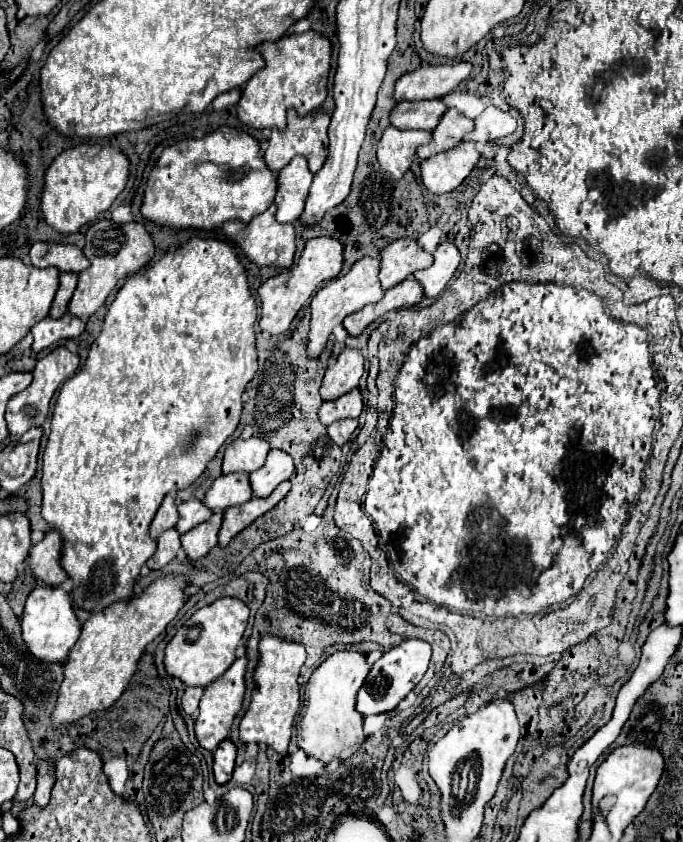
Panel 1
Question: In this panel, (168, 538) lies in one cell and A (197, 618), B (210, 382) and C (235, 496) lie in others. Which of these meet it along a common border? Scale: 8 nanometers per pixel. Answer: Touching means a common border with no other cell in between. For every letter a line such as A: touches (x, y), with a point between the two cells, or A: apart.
A: apart
B: touches (153, 552)
C: apart

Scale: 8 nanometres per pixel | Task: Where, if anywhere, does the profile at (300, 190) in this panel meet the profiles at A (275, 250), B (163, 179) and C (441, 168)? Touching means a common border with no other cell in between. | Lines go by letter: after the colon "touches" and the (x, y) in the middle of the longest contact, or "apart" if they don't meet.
A: touches (275, 214)
B: touches (276, 189)
C: apart

